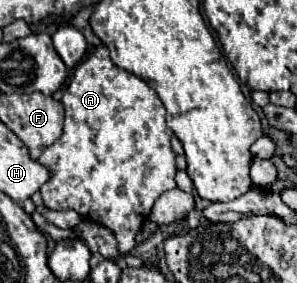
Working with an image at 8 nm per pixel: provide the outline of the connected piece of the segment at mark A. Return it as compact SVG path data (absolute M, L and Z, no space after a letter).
M98 47L86 57L74 71L64 97L64 133L58 141L44 149L40 163L52 171L52 177L42 185L40 193L48 209L74 209L84 219L108 227L116 239L120 253L128 253L136 245L136 231L150 215L154 201L168 189L174 189L176 155L172 155L170 137L172 129L166 125L166 107L158 99L156 91L136 75L118 69L110 61L108 47Z

